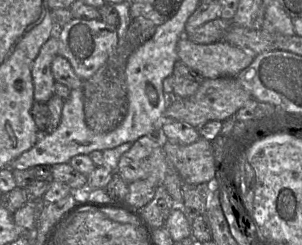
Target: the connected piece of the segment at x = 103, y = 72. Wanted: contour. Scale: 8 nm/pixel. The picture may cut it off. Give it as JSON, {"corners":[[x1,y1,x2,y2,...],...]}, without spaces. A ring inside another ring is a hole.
{"corners":[[133,18,124,39,108,60,88,79,83,81,83,108,85,122,95,134,106,134,116,129,128,112,128,87,125,69,129,56,155,33,157,26,143,18]]}

